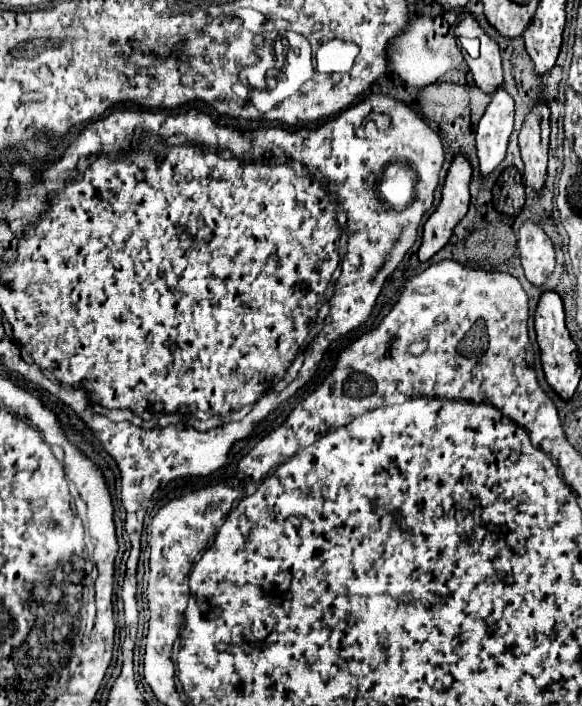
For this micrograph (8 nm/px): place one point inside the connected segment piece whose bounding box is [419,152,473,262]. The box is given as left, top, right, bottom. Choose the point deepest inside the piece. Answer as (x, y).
(454, 202)

